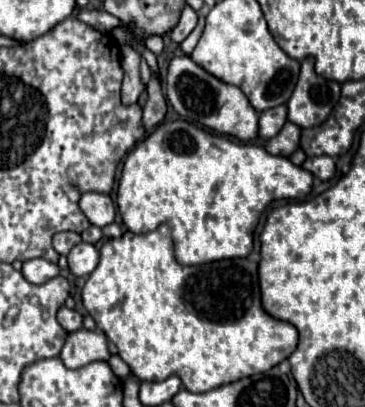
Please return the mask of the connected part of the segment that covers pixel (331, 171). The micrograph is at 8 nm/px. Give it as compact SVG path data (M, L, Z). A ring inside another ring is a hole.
M321 155L317 159L307 159L303 163L303 167L307 171L311 171L315 177L319 179L331 179L335 175L335 161L329 155Z

